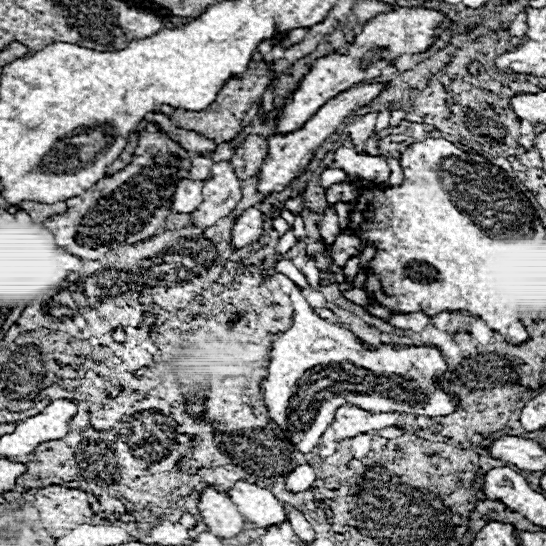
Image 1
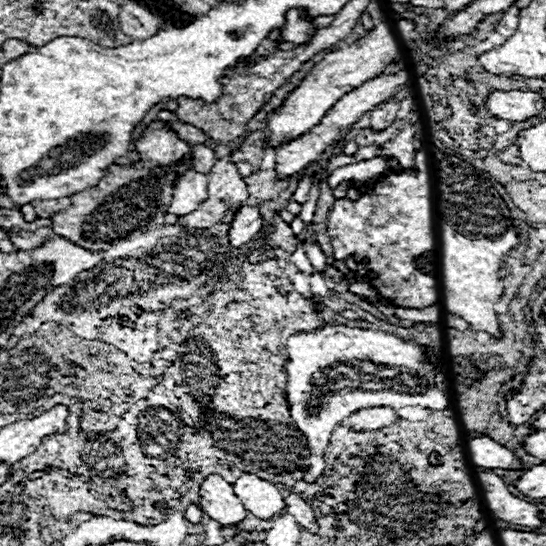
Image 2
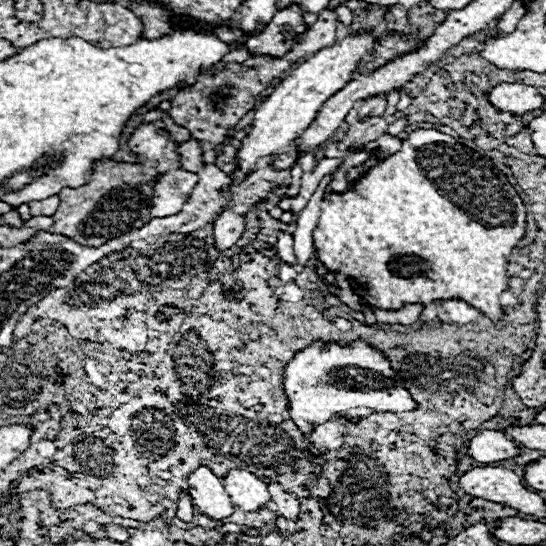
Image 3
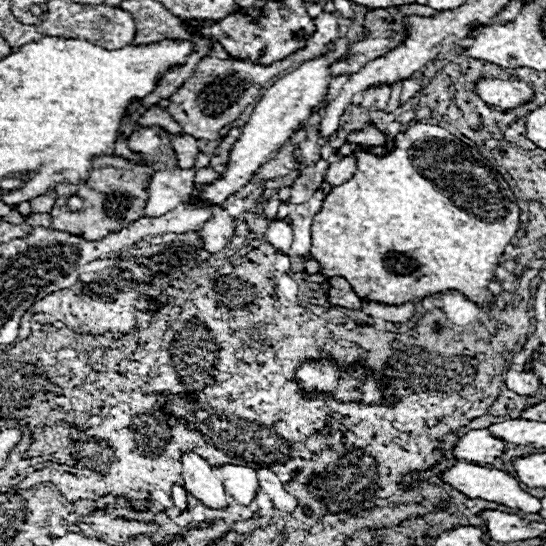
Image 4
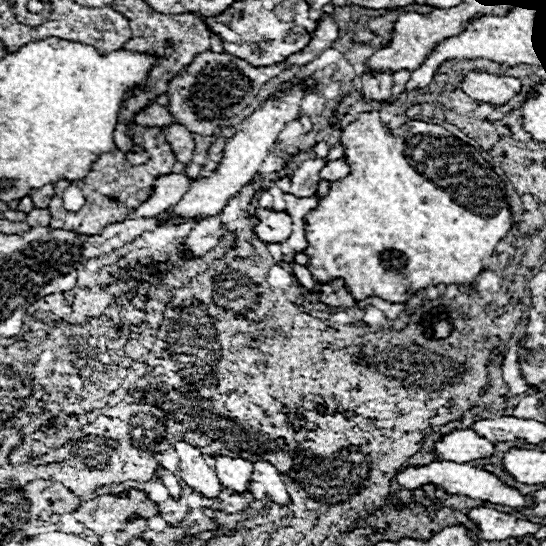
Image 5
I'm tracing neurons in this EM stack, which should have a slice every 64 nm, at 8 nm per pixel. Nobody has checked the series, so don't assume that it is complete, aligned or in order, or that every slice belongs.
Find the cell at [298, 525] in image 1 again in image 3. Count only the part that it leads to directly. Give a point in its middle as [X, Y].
[288, 507]

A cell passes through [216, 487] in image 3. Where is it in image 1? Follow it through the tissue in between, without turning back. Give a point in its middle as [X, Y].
[225, 521]

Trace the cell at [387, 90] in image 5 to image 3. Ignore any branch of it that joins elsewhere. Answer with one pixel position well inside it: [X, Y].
[373, 108]

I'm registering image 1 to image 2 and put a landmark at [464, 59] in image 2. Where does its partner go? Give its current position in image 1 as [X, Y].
[476, 56]

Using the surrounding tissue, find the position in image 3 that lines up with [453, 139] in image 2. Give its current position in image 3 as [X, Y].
[471, 134]

